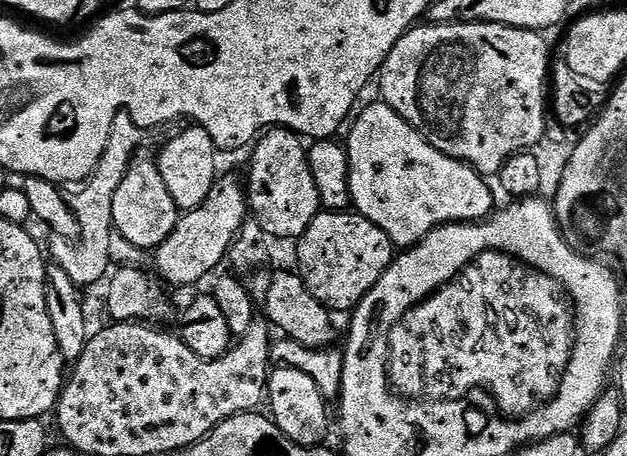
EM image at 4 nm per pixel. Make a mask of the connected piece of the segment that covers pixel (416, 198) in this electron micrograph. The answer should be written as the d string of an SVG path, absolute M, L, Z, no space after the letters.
M377 100L373 106L355 115L348 134L346 149L350 168L350 190L355 213L373 222L392 242L393 247L405 245L412 226L421 226L421 231L435 232L439 226L451 226L453 222L479 222L493 213L492 190L487 186L485 175L473 166L446 156L424 139L402 115L396 114L387 102Z

